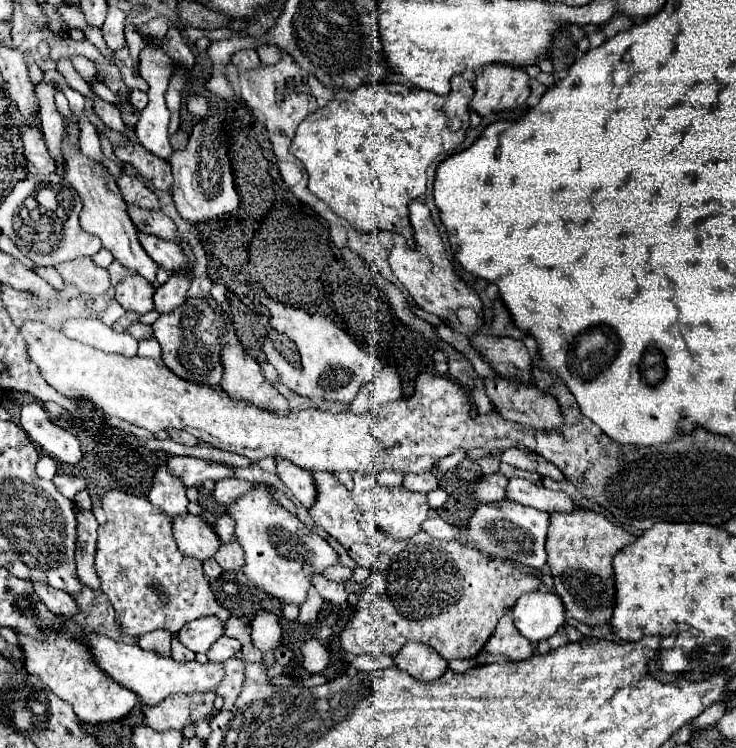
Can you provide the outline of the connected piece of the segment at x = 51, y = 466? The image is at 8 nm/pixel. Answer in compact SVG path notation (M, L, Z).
M42 457L36 463L36 475L40 475L40 479L52 479L56 473L56 461L52 457Z

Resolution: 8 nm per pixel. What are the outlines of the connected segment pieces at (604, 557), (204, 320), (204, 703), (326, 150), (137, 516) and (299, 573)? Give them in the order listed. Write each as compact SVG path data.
M588 509L574 513L552 513L546 539L548 567L554 577L554 589L564 601L566 613L588 627L608 627L614 611L616 585L612 559L636 537L622 527L610 523L604 515Z
M190 297L180 307L170 311L168 315L160 315L158 321L152 325L154 337L162 347L162 359L170 371L178 377L188 379L196 385L206 387L220 387L224 365L222 365L222 349L224 341L222 335L226 333L226 319L220 317L204 297Z
M196 693L196 695L174 695L164 699L156 707L144 709L144 723L154 731L178 729L184 731L188 725L196 725L202 719L212 717L216 693Z
M462 75L452 77L452 91L446 97L402 83L362 85L356 91L340 89L334 93L332 101L328 101L328 107L320 107L320 111L314 111L300 123L290 145L290 153L306 167L308 189L356 231L368 233L388 229L404 235L408 245L412 245L408 201L418 199L426 191L426 167L430 161L438 161L464 141L470 125L468 103L472 97L474 87Z
M118 489L108 491L102 503L108 521L98 529L94 565L102 581L102 591L108 595L126 635L136 637L154 629L174 633L202 615L216 615L222 621L230 617L230 611L216 601L204 579L202 563L178 551L172 521L160 509L152 507L146 497L128 495Z
M254 489L242 495L228 507L228 513L236 519L238 543L244 549L244 575L258 589L282 603L300 607L312 587L312 575L320 575L322 569L340 563L338 553L326 543L326 539L310 531L294 513L280 507L264 489Z

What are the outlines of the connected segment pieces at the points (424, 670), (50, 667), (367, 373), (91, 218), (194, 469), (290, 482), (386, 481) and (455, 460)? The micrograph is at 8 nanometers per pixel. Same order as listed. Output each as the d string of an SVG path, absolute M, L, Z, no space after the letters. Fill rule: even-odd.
M408 643L394 655L396 667L418 681L434 681L446 673L448 663L432 649L420 643Z
M68 633L60 637L50 637L46 643L36 641L28 635L18 635L22 649L24 649L24 661L26 661L26 671L30 675L36 675L40 681L48 685L48 689L58 695L62 701L70 703L74 707L74 713L82 723L108 723L108 721L118 721L126 717L134 705L138 703L138 697L128 691L126 687L114 683L110 677L106 677L94 663L92 657L88 655L86 647L72 639Z
M264 297L262 303L272 313L272 327L280 333L284 333L286 339L282 343L264 343L264 353L268 363L276 367L280 373L284 385L292 389L294 393L314 399L314 401L328 401L328 403L350 403L360 387L364 383L370 383L376 377L376 371L380 371L380 363L362 351L336 323L330 319L314 313L306 313L302 309L286 307L282 303L276 303L274 299ZM286 336L290 337L290 339ZM278 345L278 349L276 348ZM282 351L288 351L288 355L282 355Z
M64 137L62 147L64 147L64 159L66 159L64 179L74 187L74 191L76 191L76 193L82 197L82 201L84 201L84 209L82 209L82 213L80 213L80 223L82 223L82 227L84 227L88 233L92 233L92 235L98 235L100 241L102 241L102 247L108 249L122 267L126 267L126 269L142 275L148 283L158 285L158 281L156 281L158 265L148 257L148 253L146 253L146 251L142 249L142 245L138 243L136 227L134 227L132 219L128 217L126 201L122 199L122 195L120 195L120 191L118 191L116 179L114 179L100 163L84 157L84 155L80 153L78 145L76 145L76 147L70 147L70 143L66 141L66 137Z
M168 457L168 473L172 477L178 477L184 487L196 487L204 483L206 479L220 481L232 475L232 469L222 463L206 461L206 459L196 459L196 457Z
M276 457L276 475L280 477L280 481L294 493L294 497L304 505L304 507L310 507L314 503L314 497L316 497L316 489L314 489L314 481L312 481L312 475L294 465L292 461L288 459L280 459Z
M382 471L377 475L377 481L382 486L394 487L400 486L404 479L402 473L397 473L395 471Z
M454 451L451 455L439 459L437 464L439 464L442 471L448 471L453 467L457 467L464 459L466 459L466 451Z

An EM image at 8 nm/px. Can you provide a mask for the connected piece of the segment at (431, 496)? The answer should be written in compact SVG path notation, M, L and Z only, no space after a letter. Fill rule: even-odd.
M436 489L427 494L427 500L432 509L439 509L448 500L448 493L443 489Z

